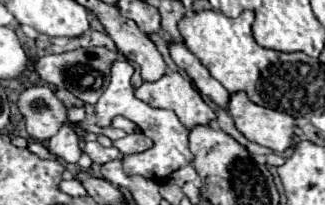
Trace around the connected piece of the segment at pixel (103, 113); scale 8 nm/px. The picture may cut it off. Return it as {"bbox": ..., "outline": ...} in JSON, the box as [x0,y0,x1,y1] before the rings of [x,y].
{"bbox":[95,74,193,180],"outline":[[[111,74],[111,84],[109,88],[101,94],[99,102],[95,104],[95,118],[97,124],[111,124],[115,116],[125,116],[131,122],[143,130],[145,136],[149,136],[155,144],[142,153],[124,155],[122,157],[123,169],[131,176],[143,176],[147,180],[167,180],[171,172],[179,170],[181,166],[187,166],[193,160],[193,154],[187,146],[187,134],[189,130],[177,120],[177,116],[171,110],[163,108],[153,108],[147,106],[147,102],[139,100],[133,96],[133,86],[131,86],[131,74]]]}

